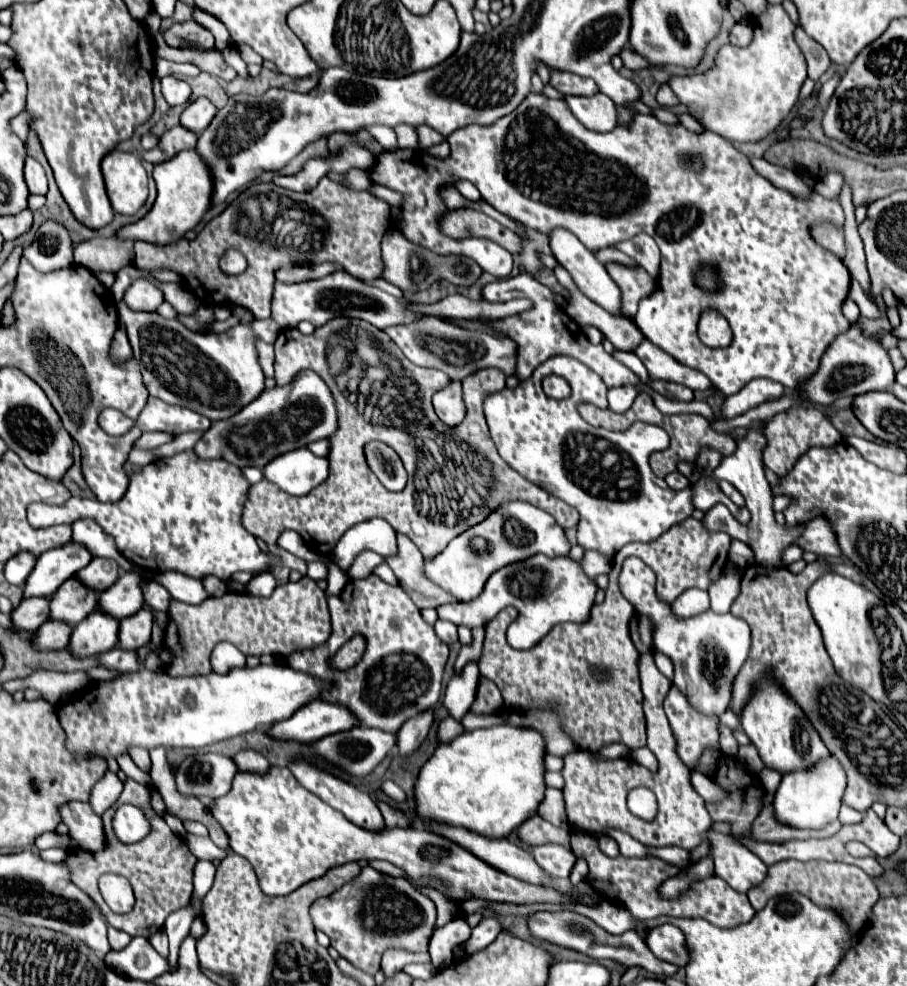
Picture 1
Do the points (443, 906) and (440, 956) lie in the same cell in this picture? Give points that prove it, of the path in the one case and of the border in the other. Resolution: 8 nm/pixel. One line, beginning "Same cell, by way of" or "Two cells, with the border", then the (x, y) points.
Two cells, with the border (434, 930), (439, 929), (439, 927), (443, 927), (443, 925), (447, 925), (449, 921), (453, 921), (453, 919), (456, 918)

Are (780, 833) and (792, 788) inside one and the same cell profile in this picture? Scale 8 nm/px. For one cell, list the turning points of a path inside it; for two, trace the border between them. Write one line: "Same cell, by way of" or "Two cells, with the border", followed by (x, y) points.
Two cells, with the border (772, 803), (776, 818), (781, 823), (784, 823), (784, 826), (791, 826), (796, 828), (796, 830), (822, 829), (826, 828), (829, 823), (838, 820)

